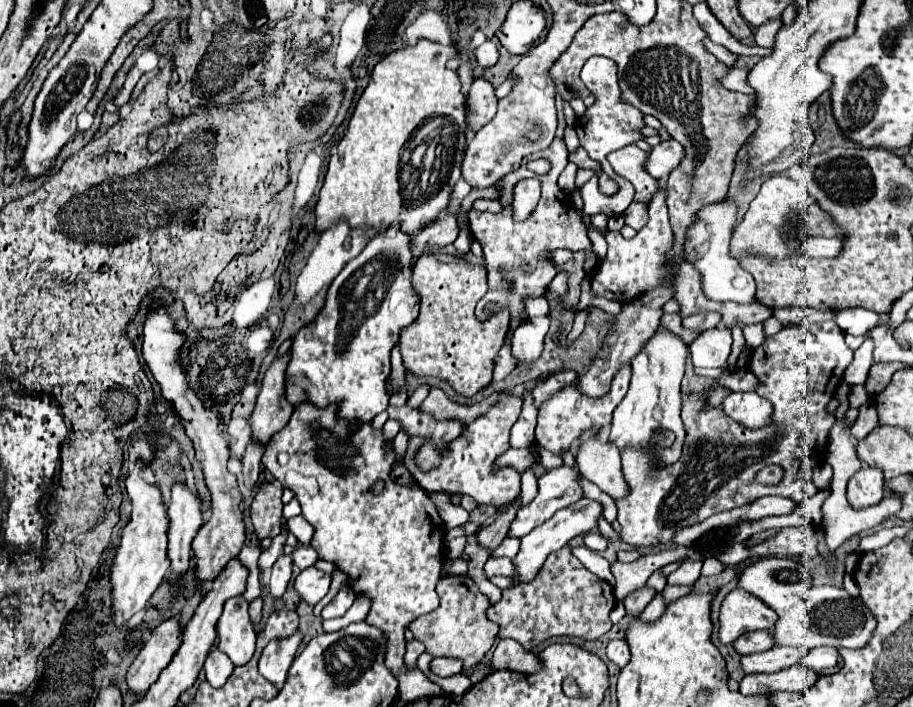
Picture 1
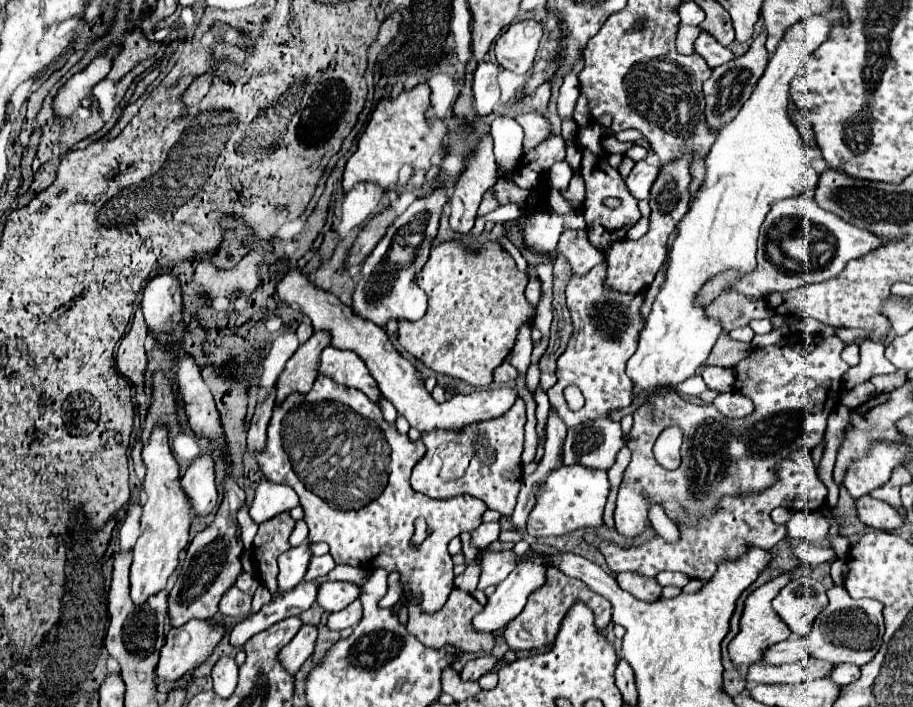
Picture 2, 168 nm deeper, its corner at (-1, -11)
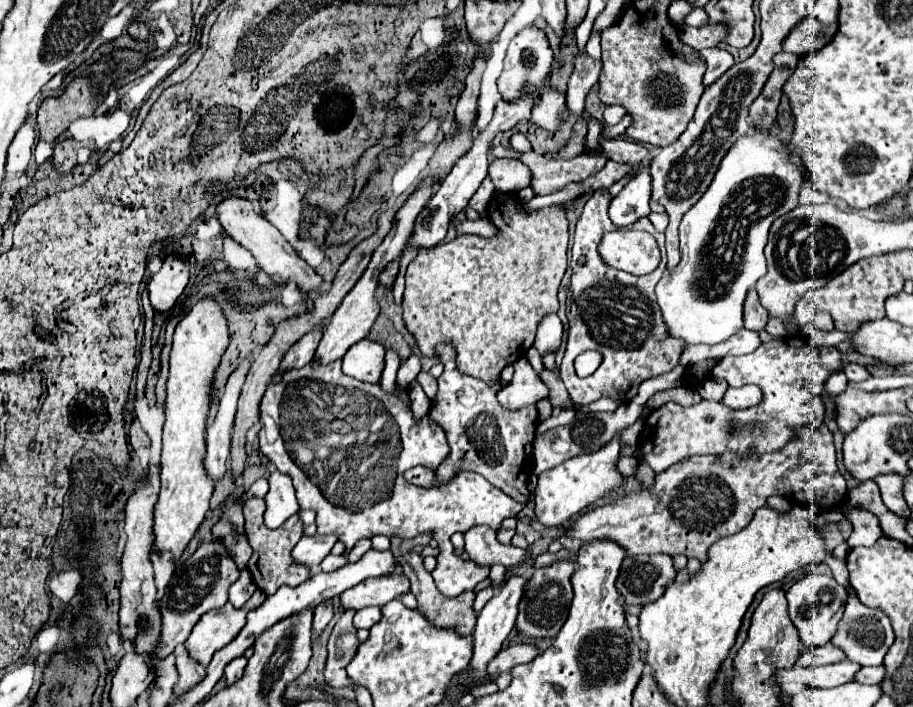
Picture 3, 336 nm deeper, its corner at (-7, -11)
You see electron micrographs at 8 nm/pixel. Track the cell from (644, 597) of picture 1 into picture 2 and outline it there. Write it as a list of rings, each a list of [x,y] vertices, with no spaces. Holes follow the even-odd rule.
[[[619,573],[615,577],[619,581],[619,587],[627,593],[631,593],[633,597],[641,599],[641,601],[655,601],[661,597],[661,585],[657,583],[657,579],[651,577],[643,577],[641,573]]]

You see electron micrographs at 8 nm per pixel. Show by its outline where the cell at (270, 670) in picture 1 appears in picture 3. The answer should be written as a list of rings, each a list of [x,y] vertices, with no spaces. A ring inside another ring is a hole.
[[[325,601],[325,605],[317,605],[317,609],[313,611],[313,639],[317,639],[325,631],[331,619],[333,619],[331,601]]]

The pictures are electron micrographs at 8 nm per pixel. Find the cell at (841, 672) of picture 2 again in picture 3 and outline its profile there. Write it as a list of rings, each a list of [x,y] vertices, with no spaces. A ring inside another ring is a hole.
[[[879,665],[879,667],[863,667],[855,673],[855,681],[857,683],[881,683],[885,675],[885,669]]]

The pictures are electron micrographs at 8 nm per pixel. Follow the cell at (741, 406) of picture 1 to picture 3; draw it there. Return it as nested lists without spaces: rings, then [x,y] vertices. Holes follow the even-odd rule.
[[[745,385],[739,389],[729,387],[723,397],[723,403],[731,409],[749,409],[749,407],[759,405],[761,399],[763,399],[763,393],[757,385]]]

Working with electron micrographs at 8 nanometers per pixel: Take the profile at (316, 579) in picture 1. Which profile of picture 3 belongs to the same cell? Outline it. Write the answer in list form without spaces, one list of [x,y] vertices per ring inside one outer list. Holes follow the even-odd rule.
[[[403,573],[389,577],[371,577],[341,593],[341,605],[345,609],[363,609],[369,605],[385,605],[385,601],[397,599],[401,593],[409,591],[409,579]]]

